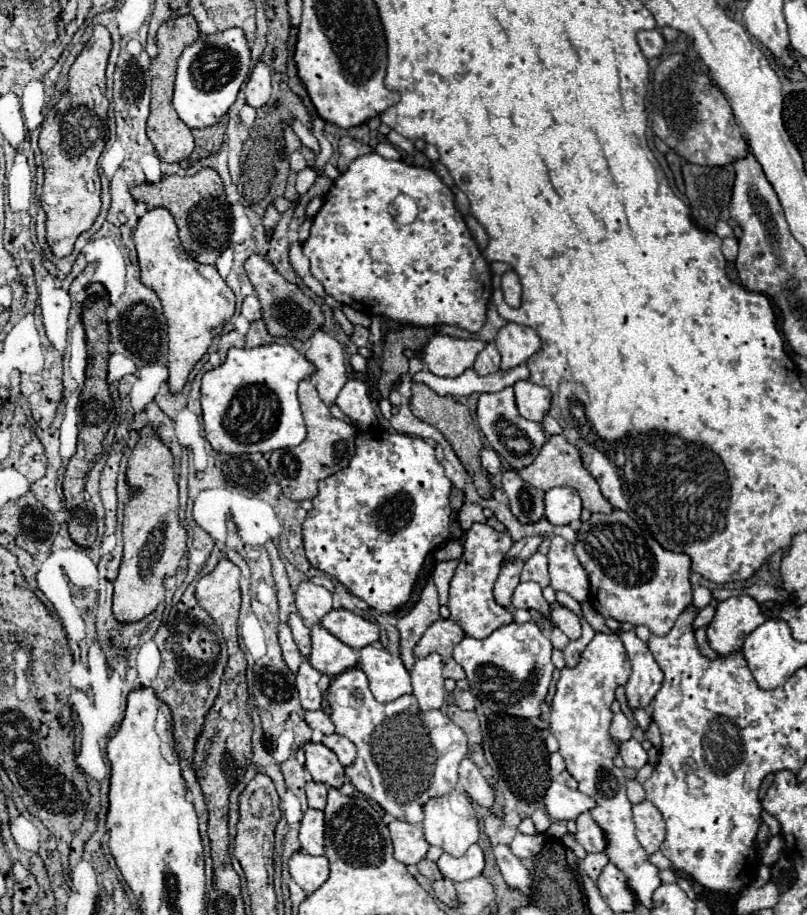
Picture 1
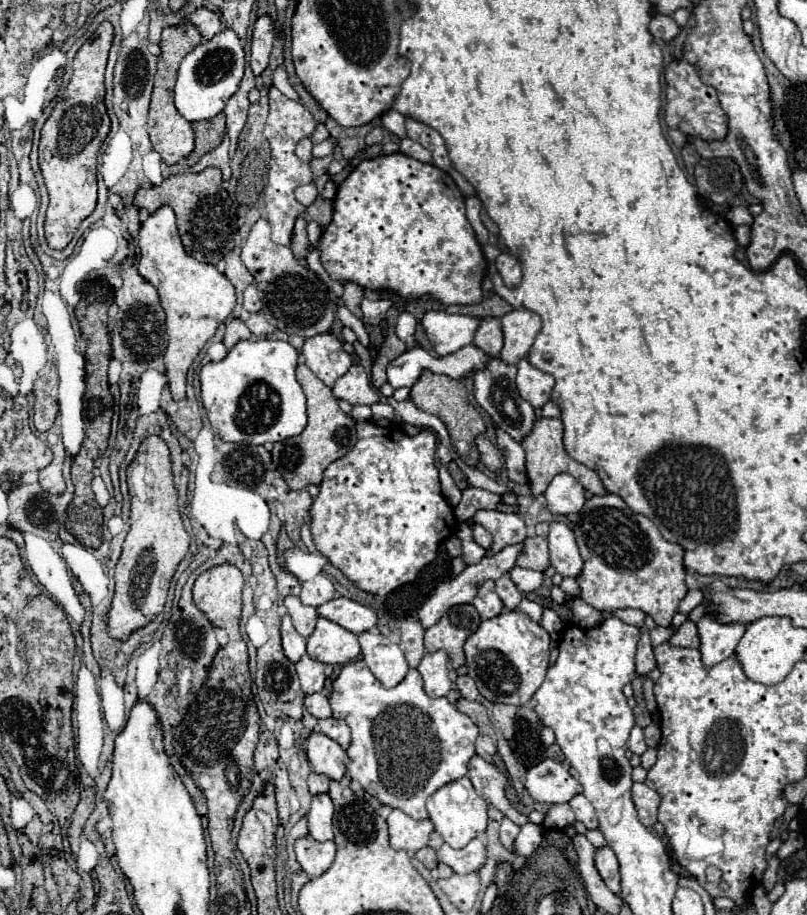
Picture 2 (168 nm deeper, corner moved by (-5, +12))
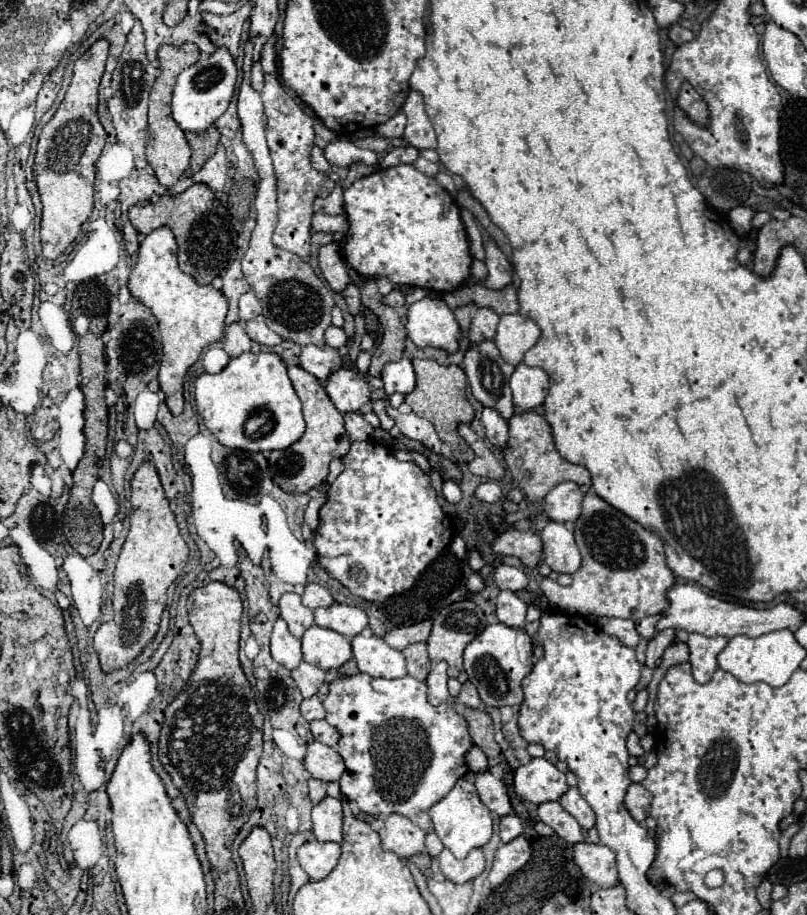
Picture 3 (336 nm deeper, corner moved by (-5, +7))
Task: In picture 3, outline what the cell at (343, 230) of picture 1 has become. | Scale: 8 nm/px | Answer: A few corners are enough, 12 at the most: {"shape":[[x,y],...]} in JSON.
{"shape":[[411,164],[345,190],[343,262],[393,286],[471,276],[461,210]]}

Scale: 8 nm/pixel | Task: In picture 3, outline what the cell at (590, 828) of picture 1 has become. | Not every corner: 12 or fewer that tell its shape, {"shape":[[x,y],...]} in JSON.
{"shape":[[569,788],[559,804],[581,828],[595,826],[595,812],[579,794]]}

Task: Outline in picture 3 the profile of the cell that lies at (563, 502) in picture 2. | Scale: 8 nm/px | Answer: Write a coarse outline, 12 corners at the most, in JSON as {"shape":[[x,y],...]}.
{"shape":[[575,482],[557,484],[541,502],[553,522],[575,522],[583,492]]}

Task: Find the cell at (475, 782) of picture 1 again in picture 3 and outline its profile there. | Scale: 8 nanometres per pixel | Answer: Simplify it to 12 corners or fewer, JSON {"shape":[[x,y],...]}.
{"shape":[[491,772],[473,782],[481,802],[497,816],[513,814],[507,787]]}

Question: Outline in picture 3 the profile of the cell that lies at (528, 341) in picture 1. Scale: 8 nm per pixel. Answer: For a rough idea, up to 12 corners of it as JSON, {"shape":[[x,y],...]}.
{"shape":[[505,314],[495,346],[507,364],[523,362],[541,330],[531,318]]}

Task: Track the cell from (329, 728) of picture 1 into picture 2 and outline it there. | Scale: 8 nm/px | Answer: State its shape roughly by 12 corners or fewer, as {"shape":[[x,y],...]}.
{"shape":[[323,693],[305,697],[307,711],[325,719],[331,717],[329,699]]}

